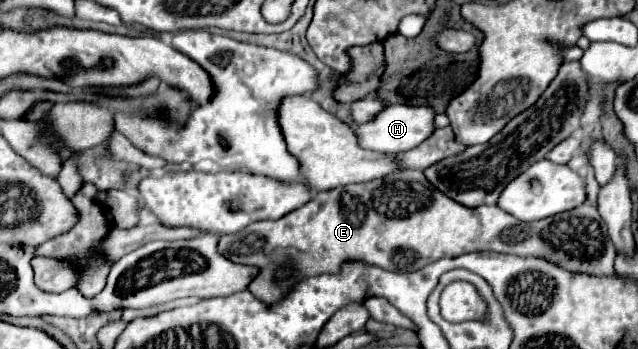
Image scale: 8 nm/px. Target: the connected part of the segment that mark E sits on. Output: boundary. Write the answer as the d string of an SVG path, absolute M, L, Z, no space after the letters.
M406 170L364 184L348 184L328 192L318 192L312 202L292 210L280 220L254 222L240 232L222 234L218 240L218 252L230 262L256 268L272 268L276 260L284 260L284 254L294 262L304 256L320 268L320 274L340 272L344 262L364 262L382 270L408 274L422 270L436 260L456 258L478 250L544 256L560 266L568 266L568 270L588 274L614 272L610 266L614 258L598 256L594 236L580 234L580 238L576 236L576 242L572 238L558 238L558 232L554 232L558 220L560 218L524 222L522 232L522 222L498 206L466 208L436 190L426 180L424 172Z

